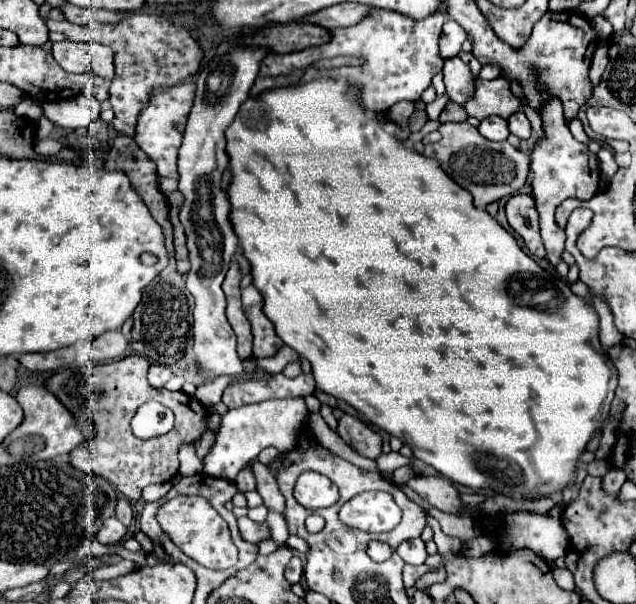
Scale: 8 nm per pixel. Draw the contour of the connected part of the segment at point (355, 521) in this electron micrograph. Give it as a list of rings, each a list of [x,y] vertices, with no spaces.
[[[363,492],[341,506],[339,520],[363,532],[389,532],[399,524],[401,510],[387,492]]]

